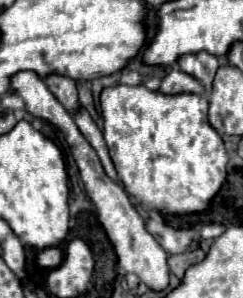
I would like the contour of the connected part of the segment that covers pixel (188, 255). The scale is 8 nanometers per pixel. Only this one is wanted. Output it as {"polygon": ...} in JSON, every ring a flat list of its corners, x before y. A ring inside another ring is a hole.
{"polygon":[[200,247,194,249,194,251,180,253,180,255,170,255,170,257,168,257,168,267,170,267,170,271,172,271,176,277,182,277,182,273,184,273,190,265,198,263,198,261,202,259,202,255,204,255,204,251,202,251]]}

